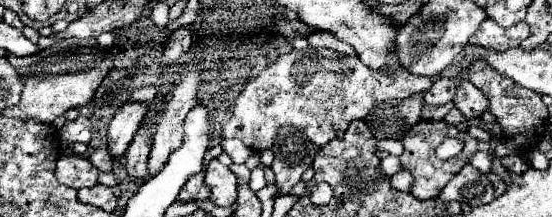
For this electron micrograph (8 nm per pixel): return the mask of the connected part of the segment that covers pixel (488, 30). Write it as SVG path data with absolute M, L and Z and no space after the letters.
M486 17L480 25L480 29L470 37L472 45L482 45L488 49L506 51L512 47L520 47L520 43L530 35L530 25L526 21L520 21L508 29L496 25L490 17Z

